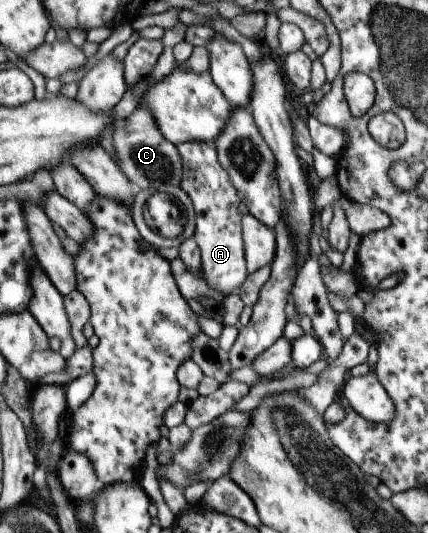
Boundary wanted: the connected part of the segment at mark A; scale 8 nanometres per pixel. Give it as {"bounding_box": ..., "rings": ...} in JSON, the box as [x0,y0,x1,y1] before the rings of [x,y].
{"bounding_box":[176,141,248,296],"rings":[[[191,141],[179,143],[176,149],[183,165],[181,183],[179,183],[177,190],[182,191],[189,197],[194,211],[195,222],[192,237],[199,249],[200,269],[203,271],[209,287],[215,289],[215,291],[219,291],[221,295],[228,296],[232,293],[239,292],[241,283],[243,283],[248,273],[245,269],[243,239],[241,239],[242,215],[237,210],[239,197],[237,197],[237,193],[233,189],[233,183],[229,181],[227,171],[217,162],[216,152],[213,146],[203,143],[203,141]]]}

